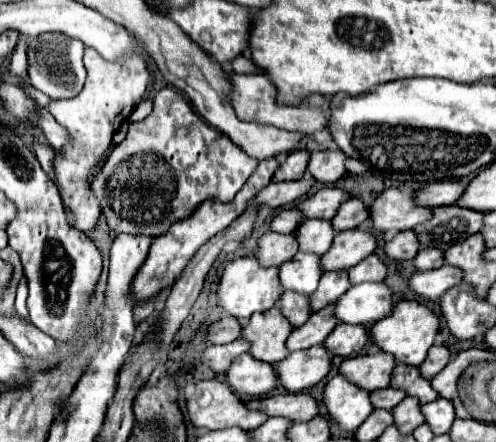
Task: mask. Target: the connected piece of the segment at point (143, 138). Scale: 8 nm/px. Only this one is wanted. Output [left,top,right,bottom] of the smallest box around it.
[91,87,257,239]

